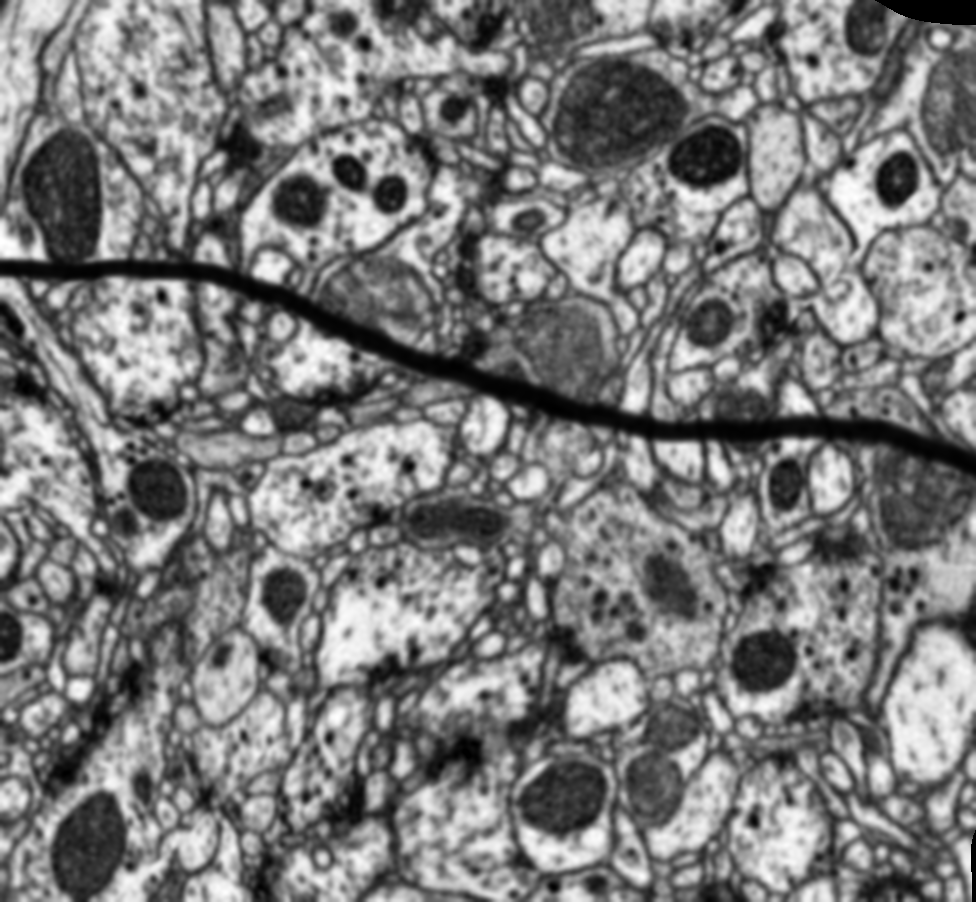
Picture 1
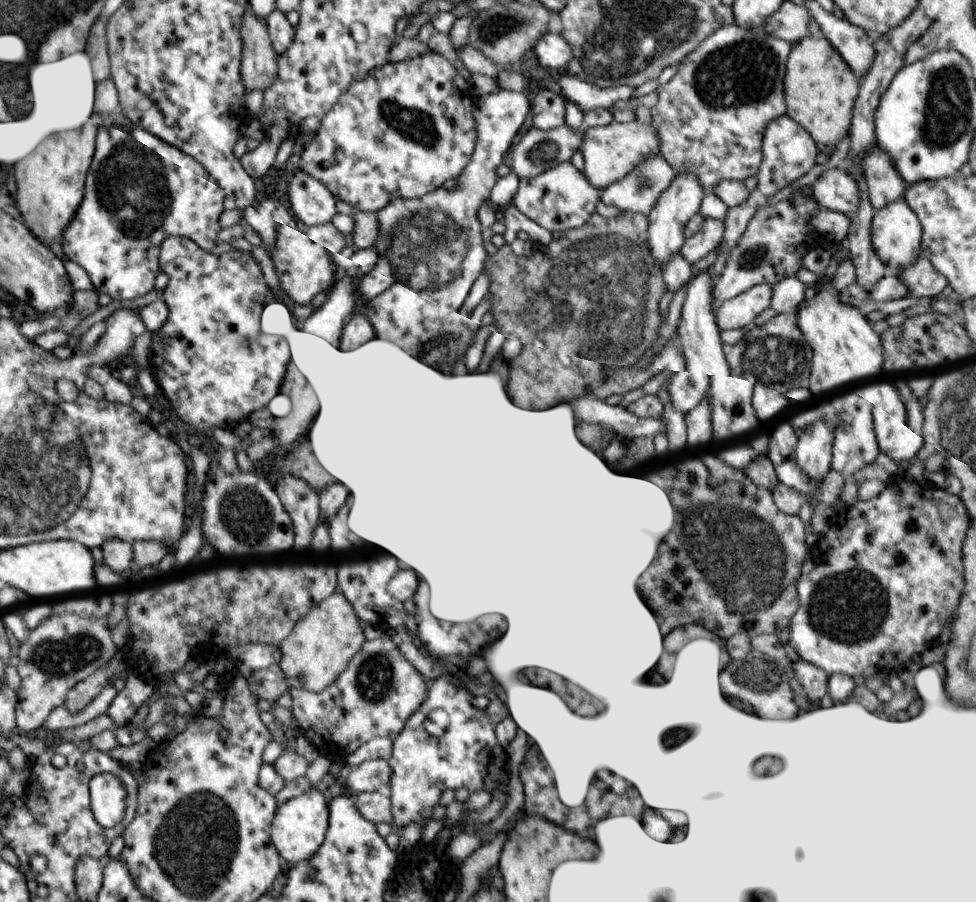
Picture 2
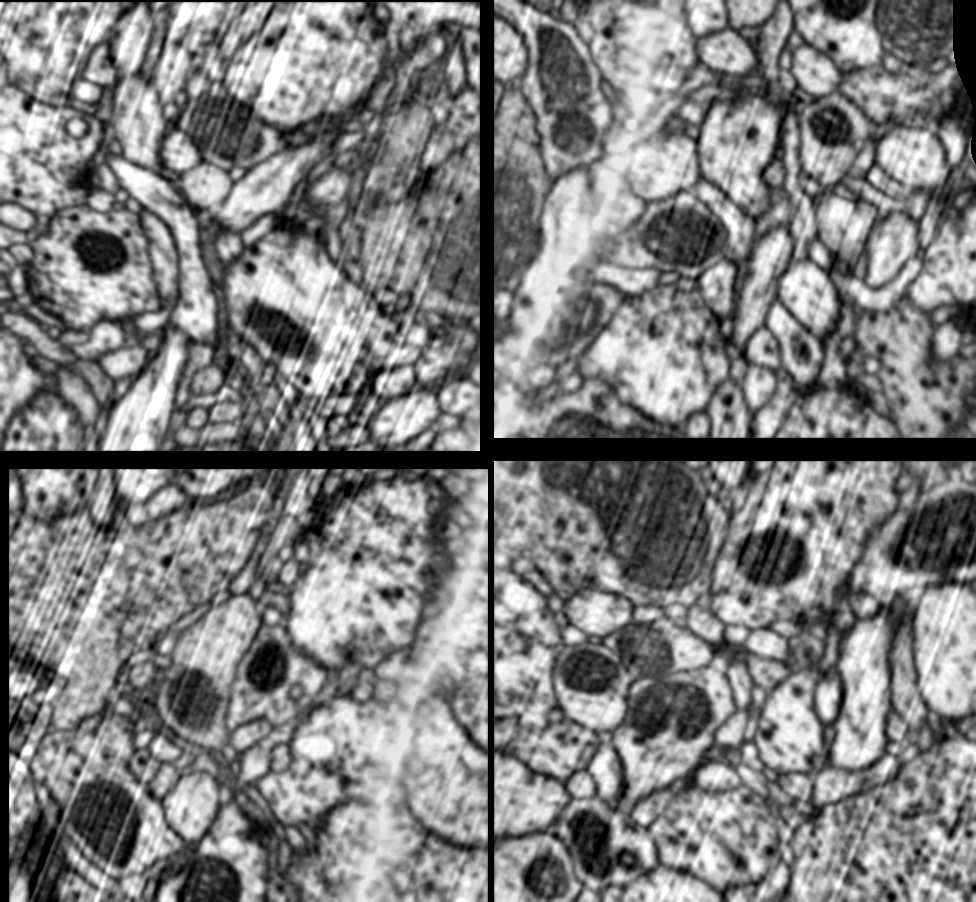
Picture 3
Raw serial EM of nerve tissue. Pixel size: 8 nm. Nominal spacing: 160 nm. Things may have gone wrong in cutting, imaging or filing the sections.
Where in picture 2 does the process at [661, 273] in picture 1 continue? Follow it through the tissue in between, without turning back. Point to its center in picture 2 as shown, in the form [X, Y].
[712, 230]

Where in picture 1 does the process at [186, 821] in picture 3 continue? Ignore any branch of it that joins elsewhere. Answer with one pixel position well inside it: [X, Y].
[198, 839]

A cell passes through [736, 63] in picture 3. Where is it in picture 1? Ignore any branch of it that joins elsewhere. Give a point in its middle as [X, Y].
[792, 276]

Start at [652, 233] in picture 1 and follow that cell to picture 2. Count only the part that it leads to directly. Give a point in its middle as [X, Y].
[680, 201]

